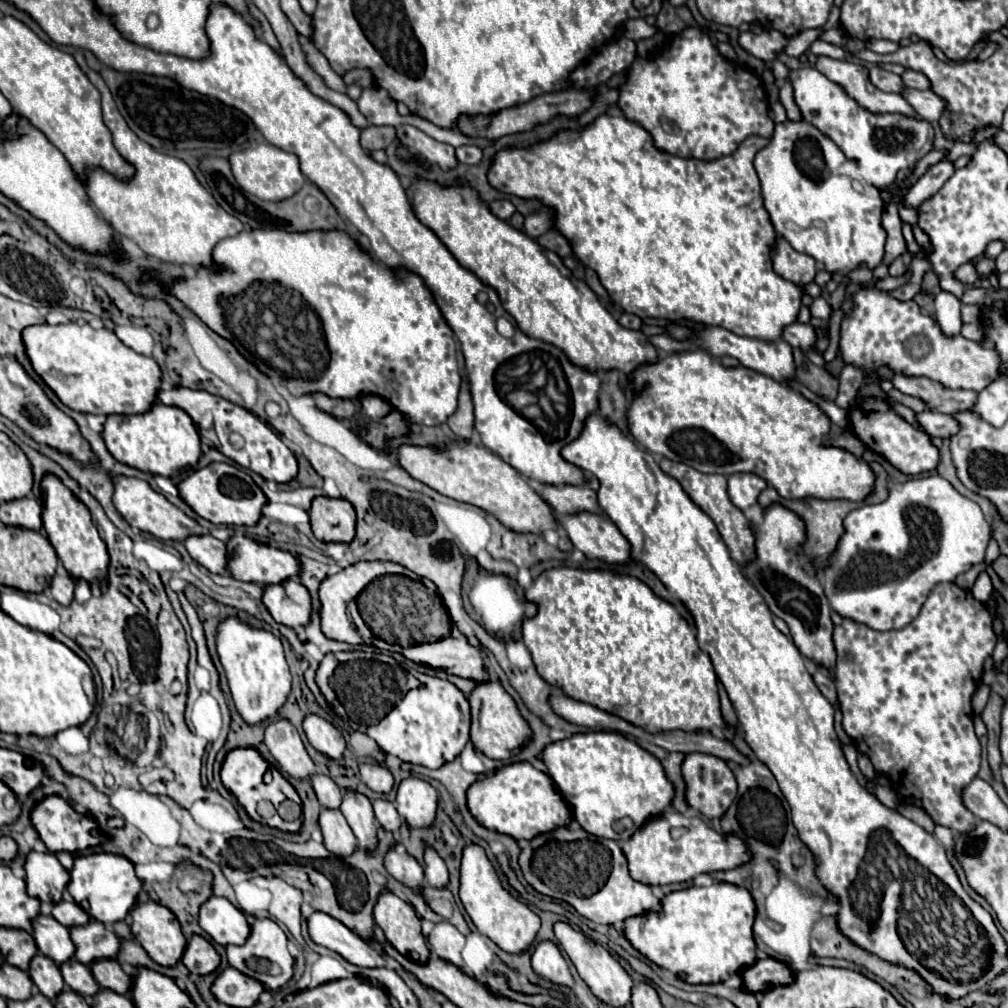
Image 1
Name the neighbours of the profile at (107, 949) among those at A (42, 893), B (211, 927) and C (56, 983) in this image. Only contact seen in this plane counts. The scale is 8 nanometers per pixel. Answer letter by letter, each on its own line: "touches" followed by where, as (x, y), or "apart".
A: apart
B: apart
C: apart

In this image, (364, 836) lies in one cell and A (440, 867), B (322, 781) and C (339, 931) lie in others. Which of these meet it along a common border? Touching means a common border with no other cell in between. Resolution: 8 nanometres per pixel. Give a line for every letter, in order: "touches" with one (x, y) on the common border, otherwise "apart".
A: apart
B: touches (341, 798)
C: apart

